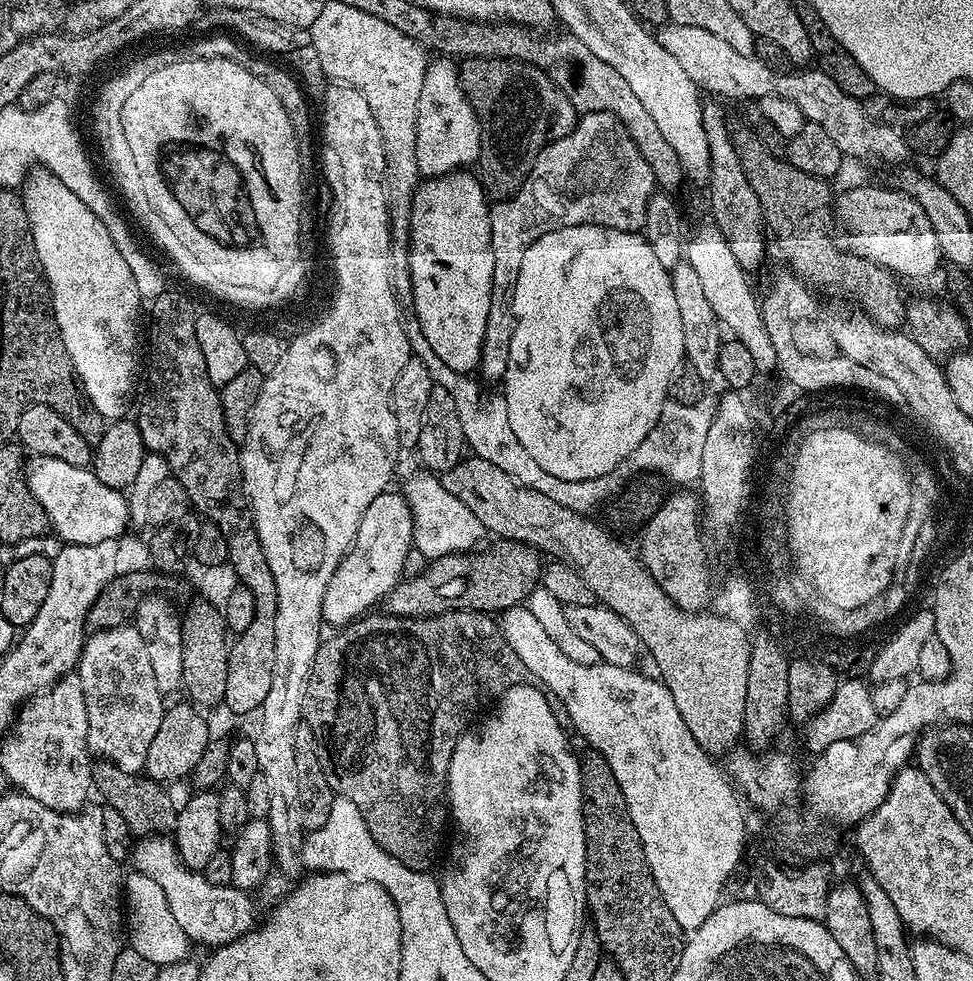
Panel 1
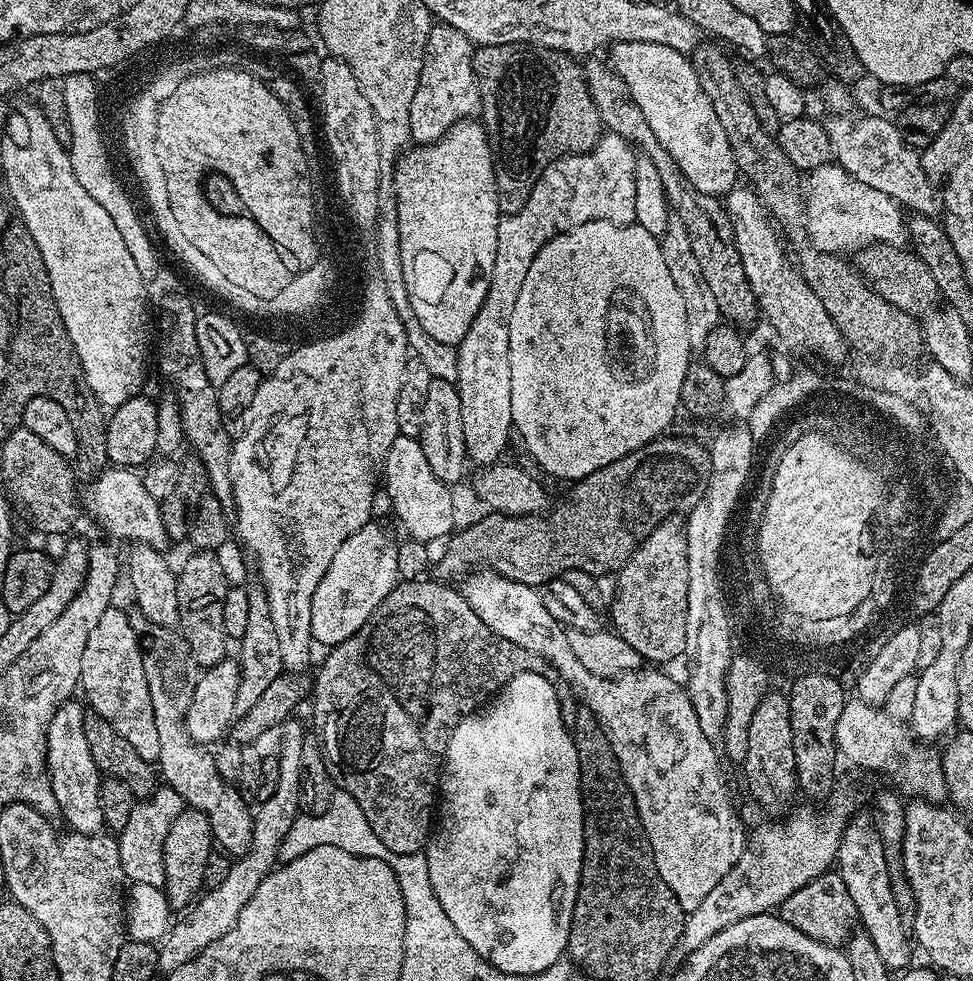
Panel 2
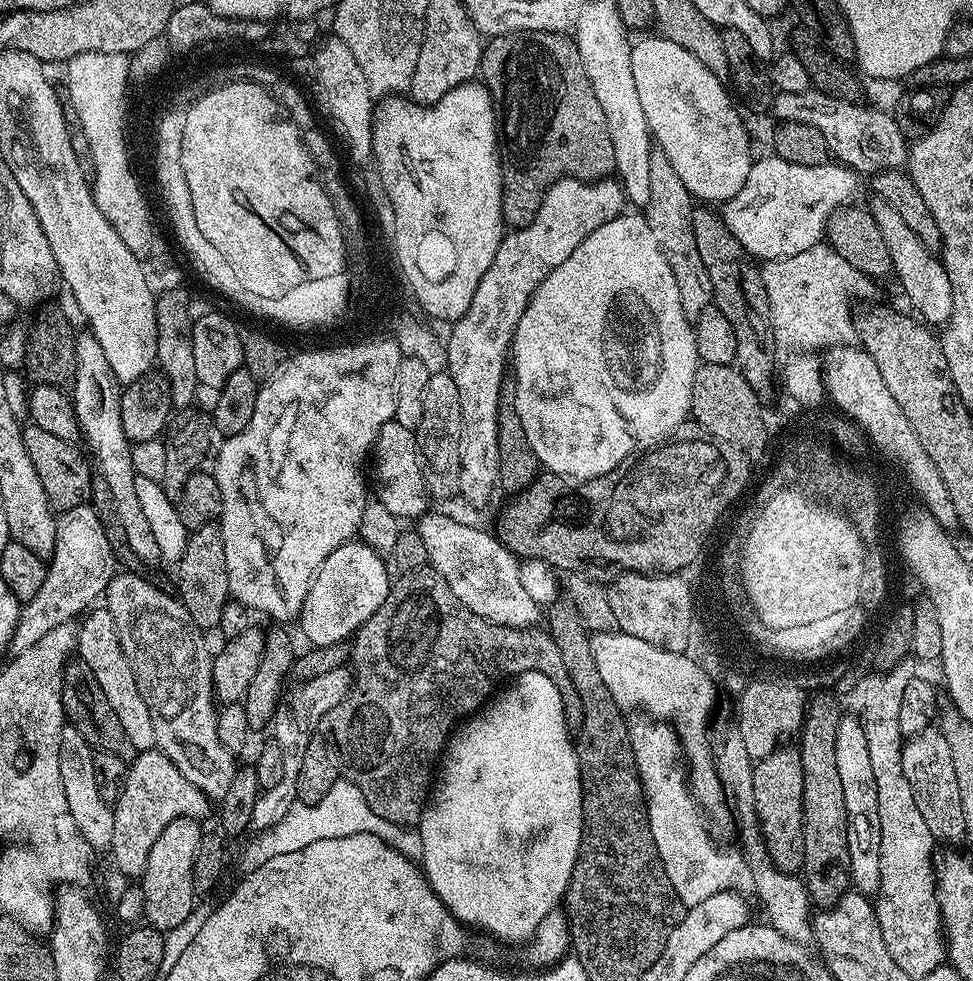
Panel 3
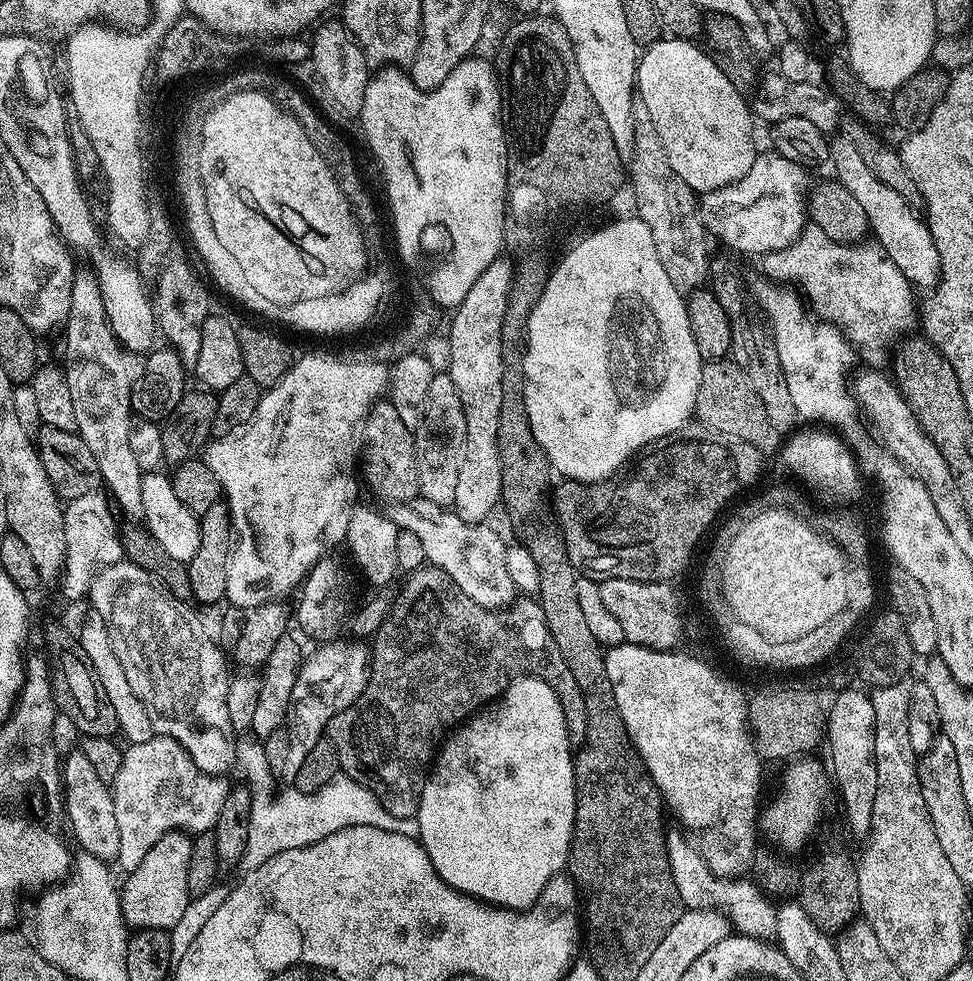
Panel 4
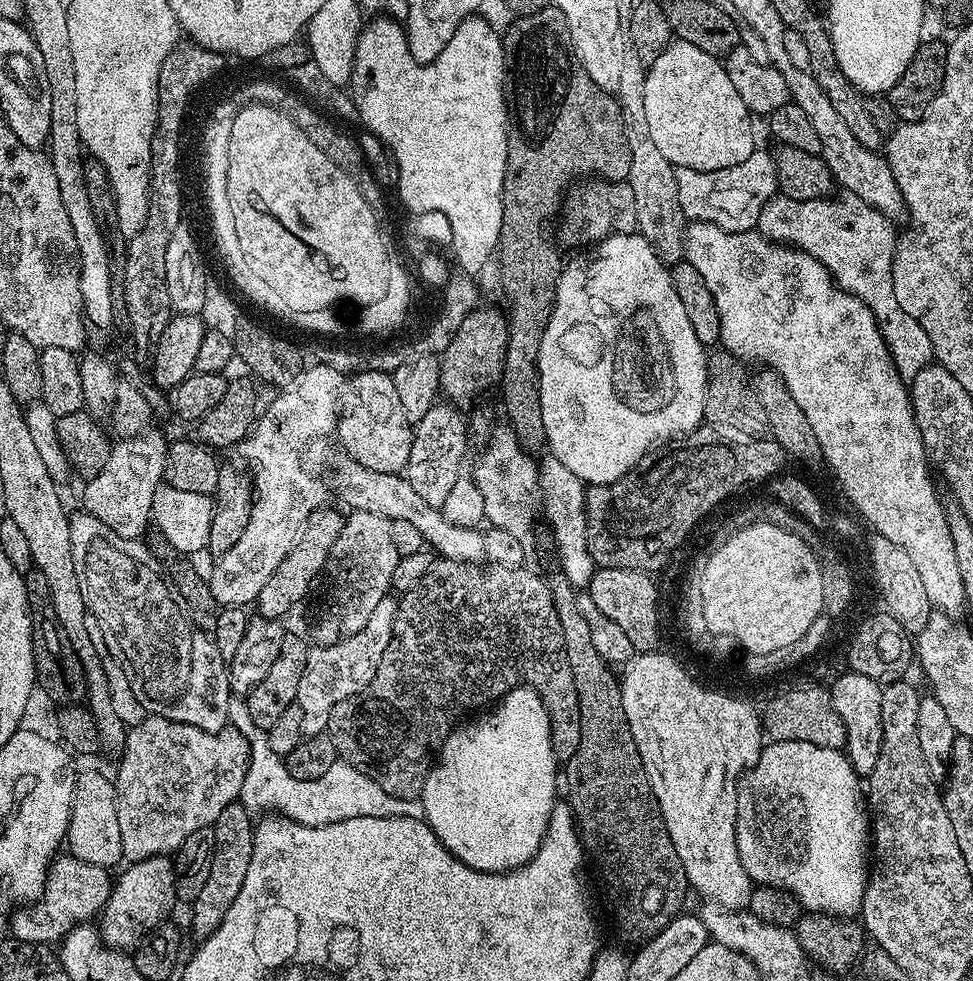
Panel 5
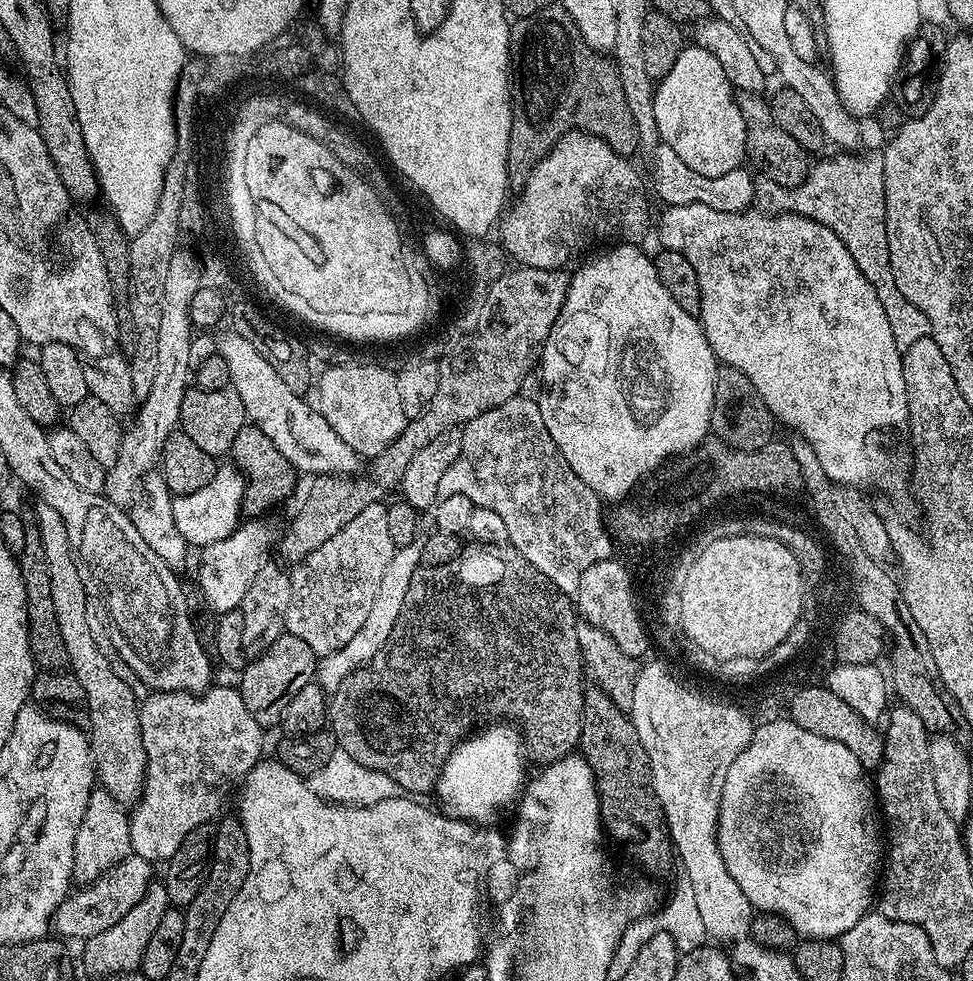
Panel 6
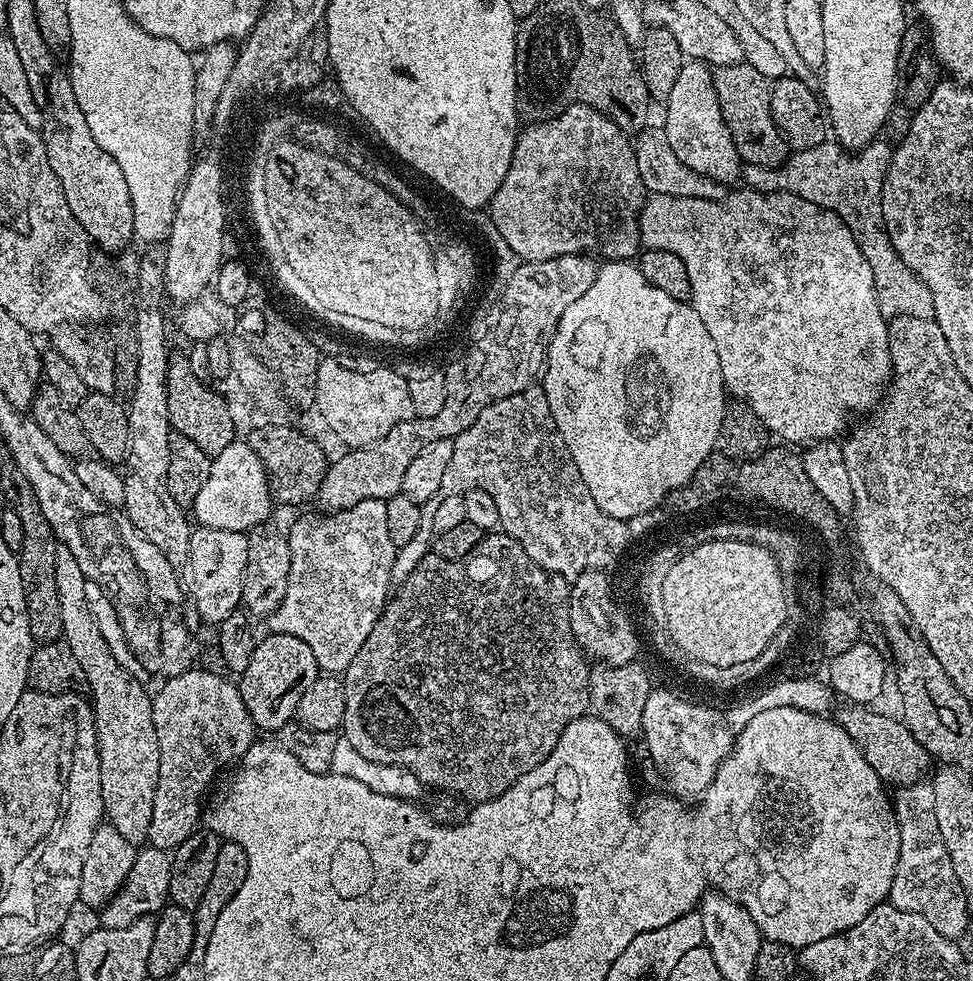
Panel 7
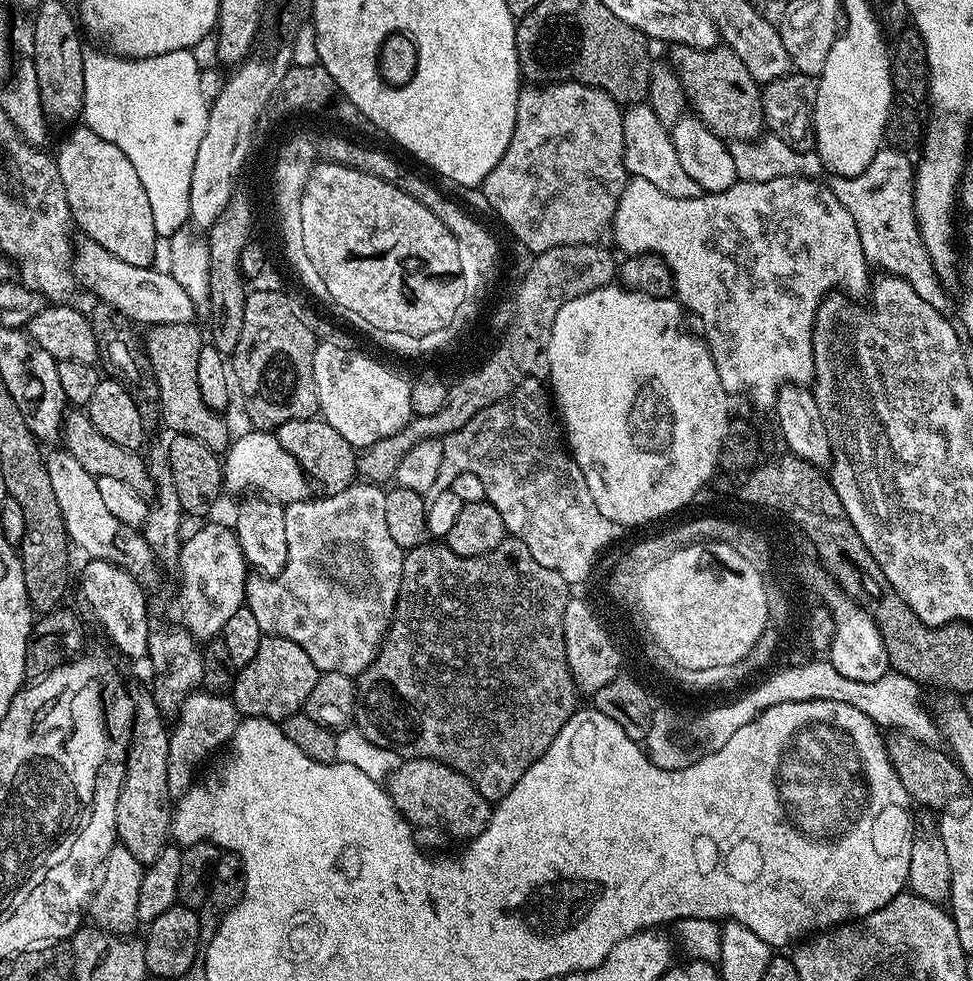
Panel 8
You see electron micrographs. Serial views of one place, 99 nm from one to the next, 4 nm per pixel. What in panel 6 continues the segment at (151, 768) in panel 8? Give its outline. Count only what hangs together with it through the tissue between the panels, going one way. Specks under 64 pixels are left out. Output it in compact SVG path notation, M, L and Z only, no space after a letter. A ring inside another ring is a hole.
M37 503L36 521L34 527L42 542L42 554L46 554L46 566L50 570L50 598L54 598L54 611L58 618L58 630L62 633L62 643L66 646L68 668L73 676L78 678L82 690L86 690L88 699L88 718L86 732L92 746L92 759L98 777L99 787L105 788L121 806L132 806L141 799L144 792L144 777L147 774L147 756L143 749L142 734L139 728L138 697L136 698L133 685L127 684L114 672L110 662L98 650L98 642L94 642L94 634L90 634L88 610L90 593L84 587L82 574L78 574L76 559L70 546L70 537L66 534L66 522L62 522L58 510L50 510L50 506Z

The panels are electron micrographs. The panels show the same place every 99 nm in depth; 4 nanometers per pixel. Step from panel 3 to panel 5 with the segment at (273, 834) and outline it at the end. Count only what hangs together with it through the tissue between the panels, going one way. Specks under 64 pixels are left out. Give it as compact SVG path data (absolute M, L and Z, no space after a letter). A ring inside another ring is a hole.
M233 698L228 704L228 724L238 729L249 742L249 769L246 770L239 803L249 812L259 814L263 808L275 809L281 817L305 824L311 828L321 828L323 824L342 822L346 818L386 818L402 816L406 812L405 801L394 798L374 782L366 778L362 770L343 762L337 762L322 774L322 778L299 780L288 773L288 765L274 750L270 750L268 733L250 718L248 701Z

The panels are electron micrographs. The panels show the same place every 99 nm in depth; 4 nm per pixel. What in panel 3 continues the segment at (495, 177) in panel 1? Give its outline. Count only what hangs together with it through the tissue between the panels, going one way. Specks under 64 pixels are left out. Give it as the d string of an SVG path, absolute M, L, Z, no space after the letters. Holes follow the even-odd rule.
M511 32L491 37L483 45L478 76L492 93L492 108L496 112L500 173L504 179L500 209L504 211L505 225L517 229L530 223L540 209L544 191L564 176L595 182L613 175L616 166L614 142L610 142L606 114L598 104L590 78L586 78L582 58L571 35L563 32Z

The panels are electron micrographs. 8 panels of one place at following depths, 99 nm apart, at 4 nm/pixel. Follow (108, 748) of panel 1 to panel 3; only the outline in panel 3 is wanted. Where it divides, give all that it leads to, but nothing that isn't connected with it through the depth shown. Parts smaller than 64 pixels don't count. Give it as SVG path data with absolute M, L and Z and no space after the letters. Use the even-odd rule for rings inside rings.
M93 607L79 621L76 652L79 663L83 664L92 675L98 690L106 694L106 702L110 702L110 710L118 714L118 722L122 722L122 730L126 730L126 738L130 738L137 753L155 749L154 721L150 718L150 710L138 690L134 670L130 670L130 662L126 662L126 654L122 654L122 642L118 642L118 630L114 626L114 618L110 618L107 607Z

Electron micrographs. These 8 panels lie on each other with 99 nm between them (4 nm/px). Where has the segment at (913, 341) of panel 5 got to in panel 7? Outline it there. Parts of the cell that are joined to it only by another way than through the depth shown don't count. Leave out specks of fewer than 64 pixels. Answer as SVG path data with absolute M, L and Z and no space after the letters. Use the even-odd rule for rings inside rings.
M877 138L859 150L845 150L835 142L825 142L813 148L807 148L802 154L793 155L785 160L779 168L744 164L742 180L747 187L753 188L756 192L794 192L797 196L804 196L806 202L814 202L826 210L836 212L838 218L842 218L842 222L846 222L846 226L850 226L866 262L870 262L870 270L874 270L874 286L885 317L913 316L931 320L934 314L934 300L930 298L930 290L926 290L924 283L911 272L906 266L906 262L902 262L902 258L894 250L884 229L880 195L886 178L886 170L892 161L893 151L893 145L883 138Z

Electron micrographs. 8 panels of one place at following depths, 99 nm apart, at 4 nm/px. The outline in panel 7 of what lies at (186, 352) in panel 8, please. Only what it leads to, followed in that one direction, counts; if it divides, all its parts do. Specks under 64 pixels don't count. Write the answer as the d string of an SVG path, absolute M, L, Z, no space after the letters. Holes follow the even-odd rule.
M187 358L169 359L168 361L168 400L169 422L171 431L190 438L207 456L214 457L222 454L226 446L230 446L237 439L236 420L232 417L232 408L211 388L213 385L191 369L191 362Z

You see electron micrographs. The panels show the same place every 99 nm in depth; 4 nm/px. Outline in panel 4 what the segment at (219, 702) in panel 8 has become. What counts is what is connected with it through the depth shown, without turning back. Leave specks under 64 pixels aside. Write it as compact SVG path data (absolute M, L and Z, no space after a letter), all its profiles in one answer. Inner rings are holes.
M154 734L147 742L127 745L123 753L122 766L110 787L119 836L116 862L127 874L138 868L150 847L166 833L213 831L232 786L227 777L202 771L170 736Z

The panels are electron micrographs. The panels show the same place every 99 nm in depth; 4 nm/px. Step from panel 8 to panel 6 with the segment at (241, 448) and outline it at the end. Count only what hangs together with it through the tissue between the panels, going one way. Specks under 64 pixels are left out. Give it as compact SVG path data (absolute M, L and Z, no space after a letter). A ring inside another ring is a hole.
M235 466L217 467L214 478L202 486L202 490L194 490L194 494L186 494L173 499L175 525L182 538L189 546L203 550L208 544L226 538L242 523L242 505L244 502L244 473Z

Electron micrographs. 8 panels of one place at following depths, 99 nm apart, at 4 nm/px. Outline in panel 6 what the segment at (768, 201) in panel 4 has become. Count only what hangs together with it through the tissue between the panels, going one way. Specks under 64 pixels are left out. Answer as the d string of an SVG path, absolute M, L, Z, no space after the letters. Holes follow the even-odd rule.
M663 142L655 145L656 151L656 192L668 206L690 206L701 204L710 206L710 210L719 212L747 212L753 207L756 198L756 180L747 172L747 167L741 166L730 170L730 174L707 176L698 174L698 170L690 170L670 146Z

